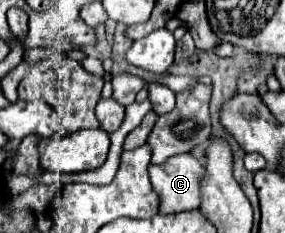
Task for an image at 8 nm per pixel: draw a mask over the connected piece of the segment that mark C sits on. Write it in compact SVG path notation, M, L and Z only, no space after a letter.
M191 154L169 158L165 166L151 166L149 176L161 198L159 214L189 212L201 206L201 180L205 178L205 168Z

